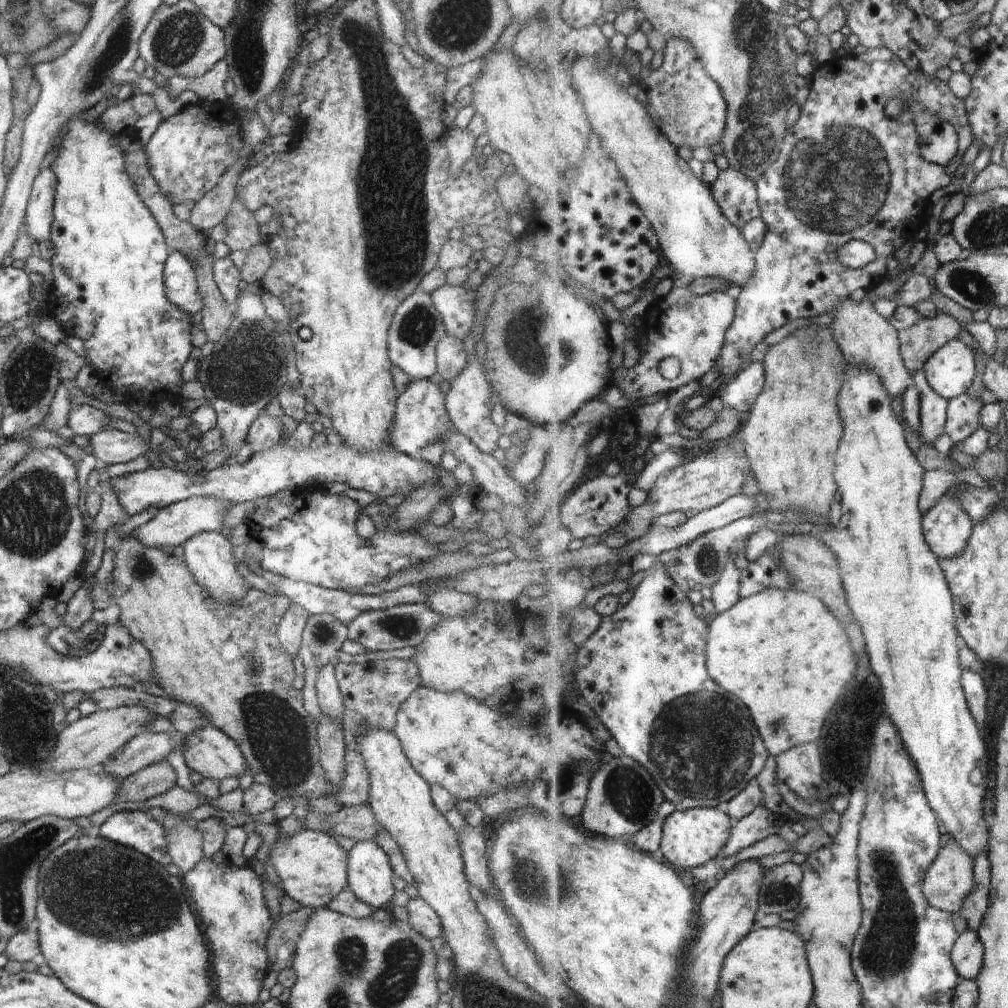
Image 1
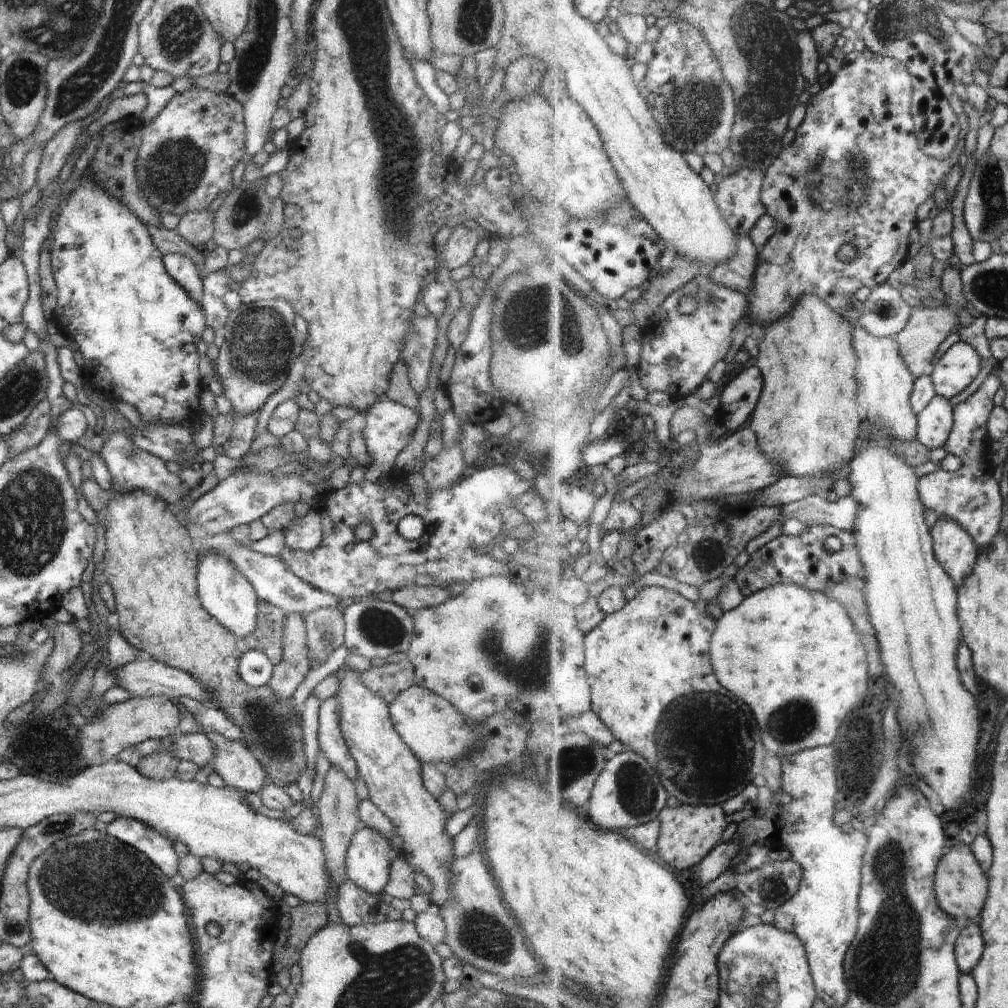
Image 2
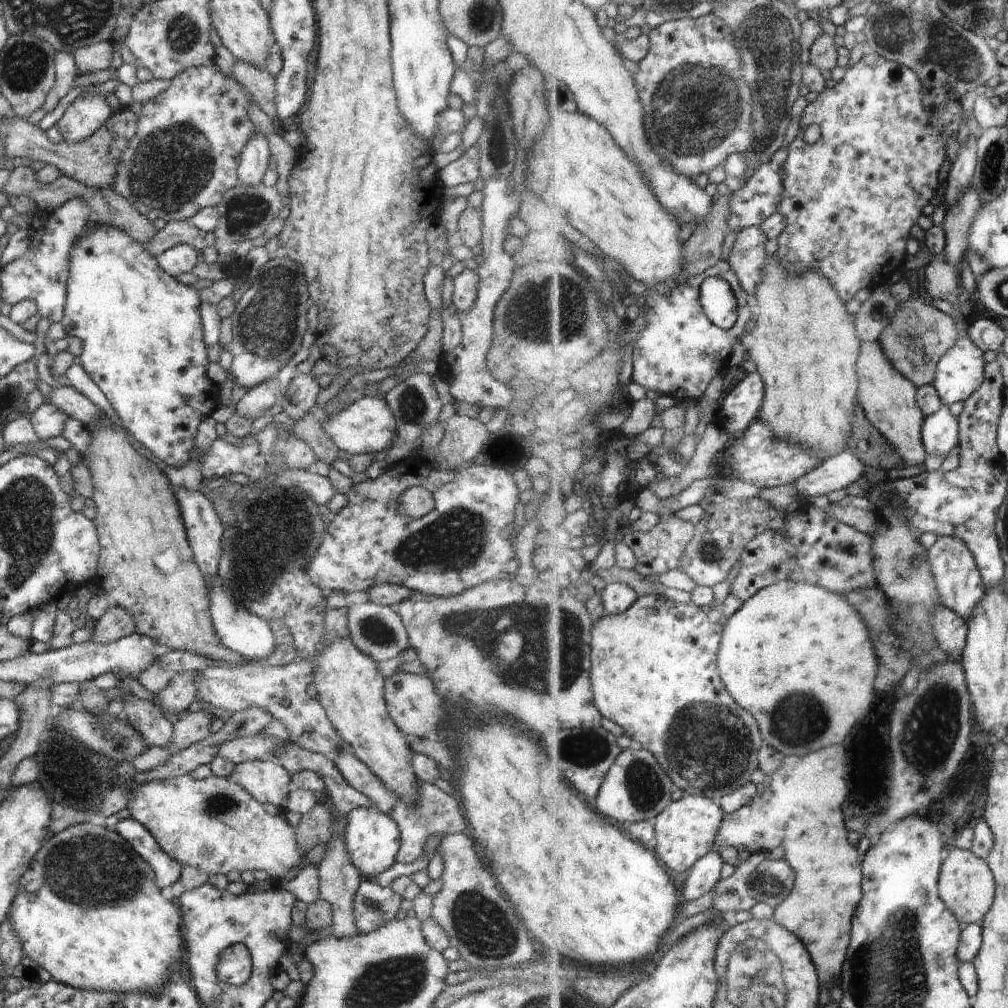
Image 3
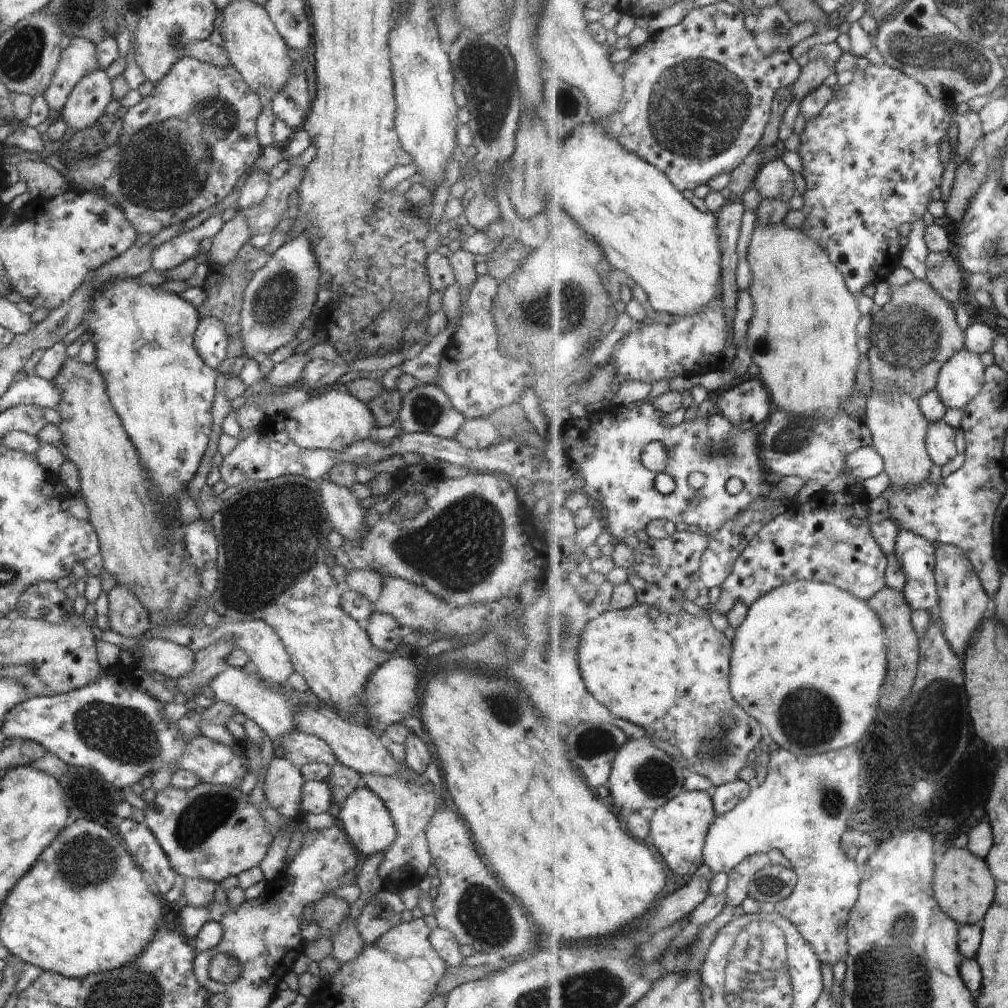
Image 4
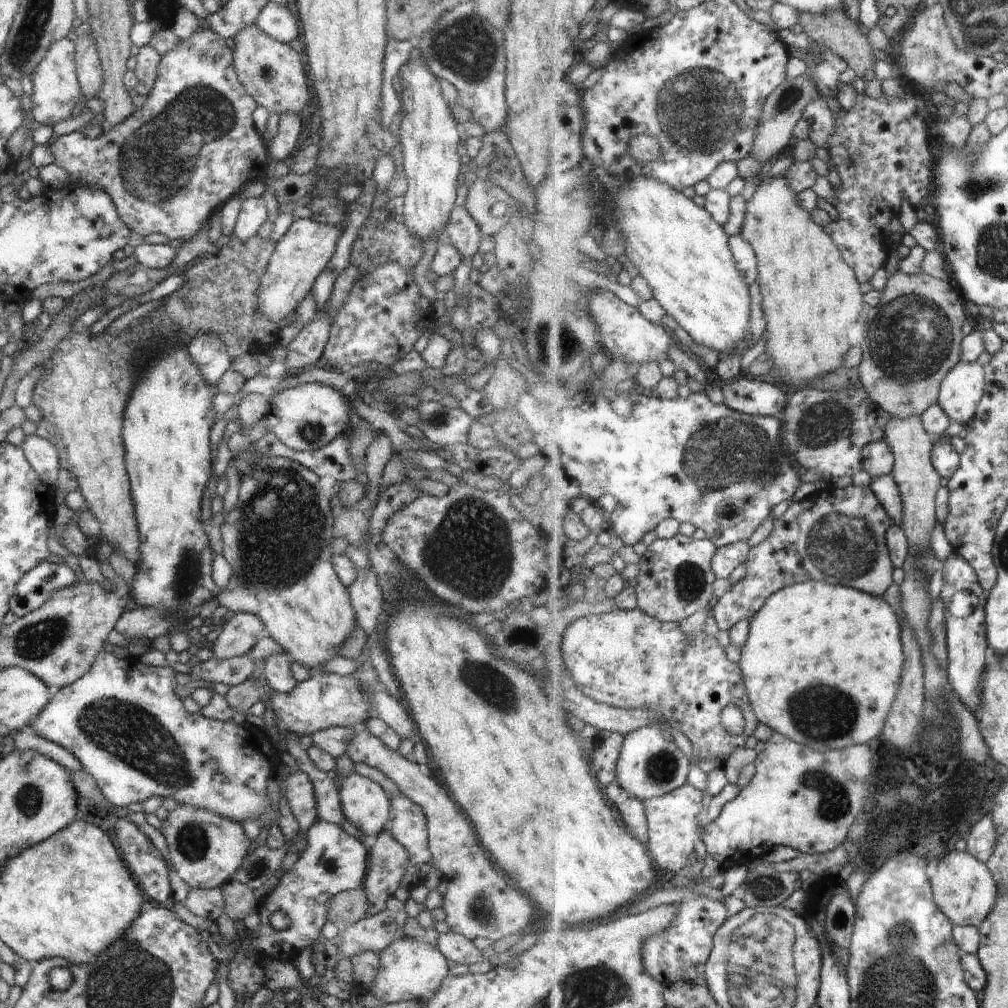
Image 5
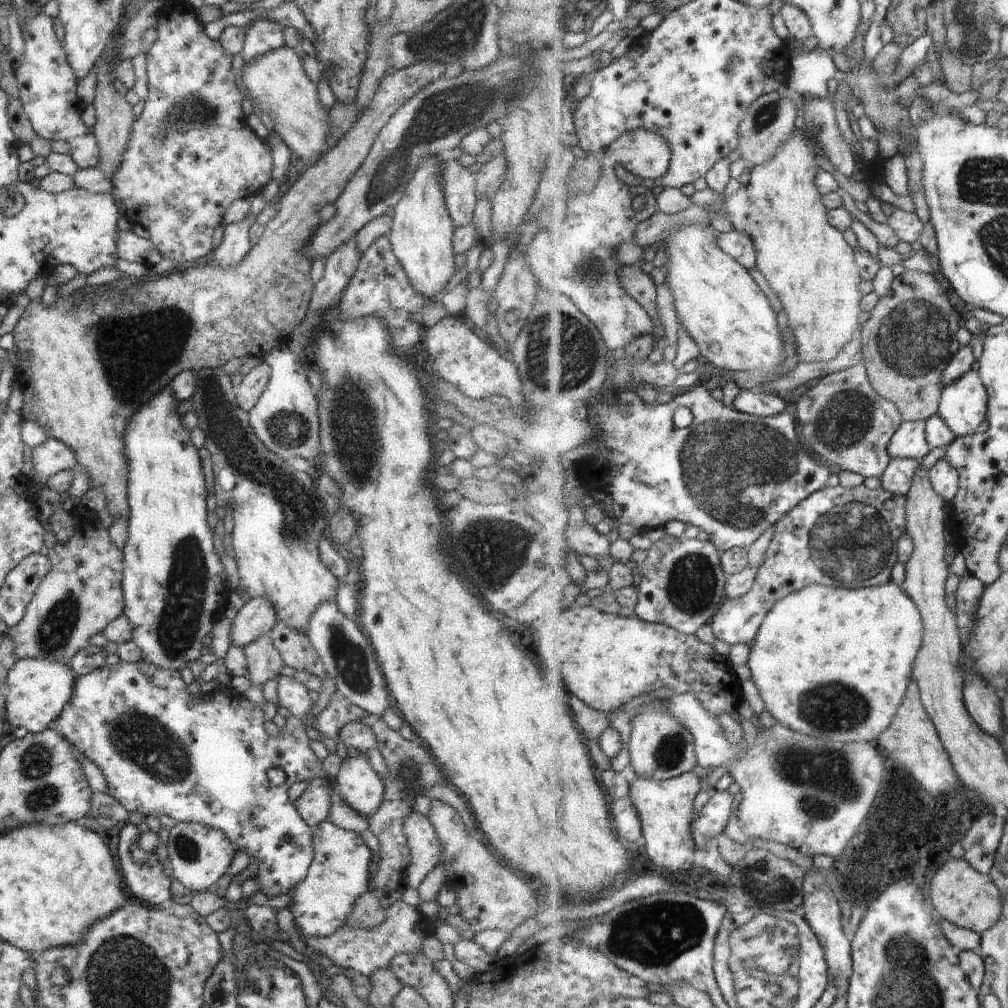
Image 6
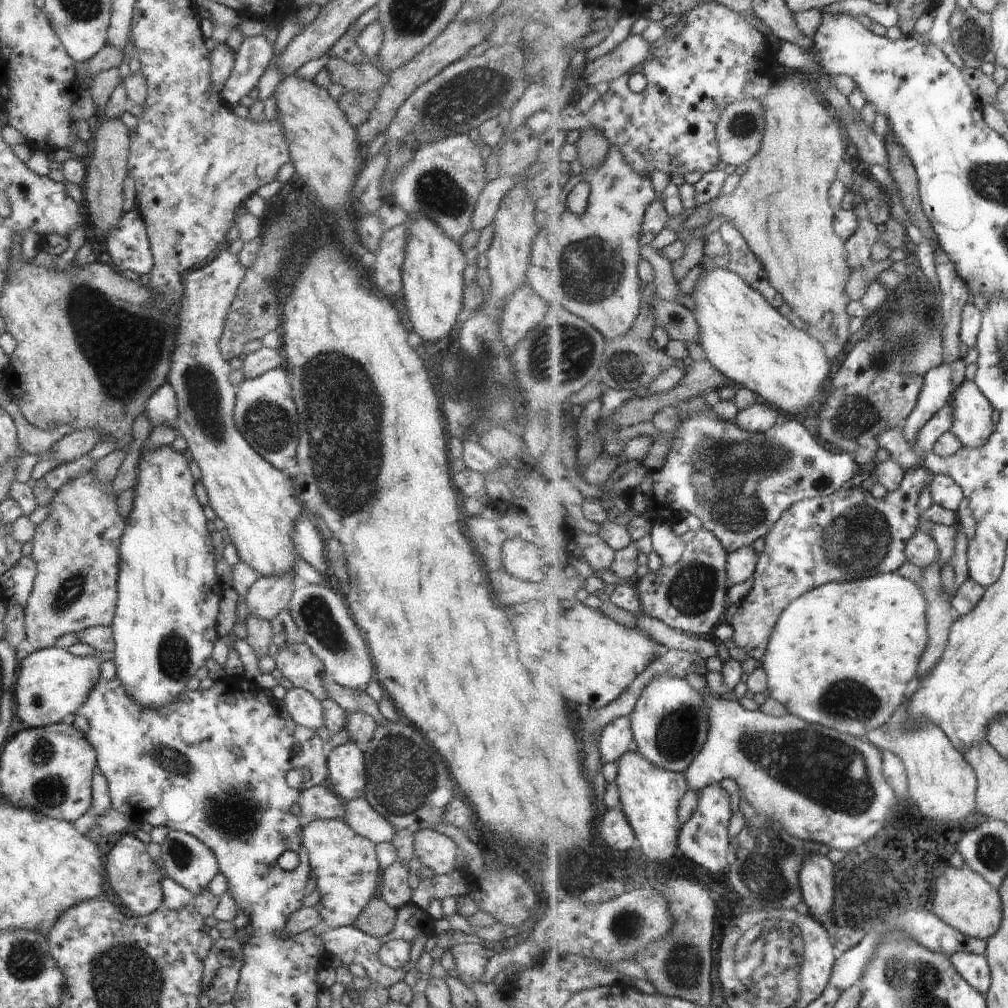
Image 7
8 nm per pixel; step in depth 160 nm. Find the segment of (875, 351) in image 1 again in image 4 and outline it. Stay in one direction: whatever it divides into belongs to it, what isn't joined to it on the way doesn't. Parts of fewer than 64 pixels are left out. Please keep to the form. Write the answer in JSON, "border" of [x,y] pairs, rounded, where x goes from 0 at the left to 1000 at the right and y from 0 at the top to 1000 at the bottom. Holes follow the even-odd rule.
{"border":[[[868,385],[861,400],[859,421],[868,433],[866,442],[878,454],[878,468],[883,472],[884,481],[904,484],[905,481],[915,481],[917,477],[922,477],[928,456],[921,446],[920,435],[926,421],[917,411],[912,395],[895,386],[878,390]]]}

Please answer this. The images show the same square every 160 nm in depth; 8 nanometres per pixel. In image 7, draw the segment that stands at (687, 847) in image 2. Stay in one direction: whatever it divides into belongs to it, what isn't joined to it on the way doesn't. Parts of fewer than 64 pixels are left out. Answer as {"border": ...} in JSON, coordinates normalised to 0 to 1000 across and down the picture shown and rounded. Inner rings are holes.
{"border":[[[625,744],[612,758],[614,770],[611,776],[615,782],[617,802],[637,837],[638,844],[645,851],[659,853],[672,848],[675,825],[678,823],[673,802],[677,792],[686,784],[682,769],[652,760],[643,752],[639,752],[639,748],[634,745]]]}

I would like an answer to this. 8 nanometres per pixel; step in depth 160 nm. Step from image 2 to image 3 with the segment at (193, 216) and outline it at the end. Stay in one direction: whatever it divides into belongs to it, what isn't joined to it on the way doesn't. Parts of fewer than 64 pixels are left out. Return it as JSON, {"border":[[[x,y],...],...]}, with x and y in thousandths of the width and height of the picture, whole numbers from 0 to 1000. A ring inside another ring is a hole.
{"border":[[[188,218],[171,219],[162,228],[155,230],[147,242],[141,242],[141,248],[155,256],[177,242],[187,242],[200,251],[202,247],[213,243],[213,233],[197,228]]]}

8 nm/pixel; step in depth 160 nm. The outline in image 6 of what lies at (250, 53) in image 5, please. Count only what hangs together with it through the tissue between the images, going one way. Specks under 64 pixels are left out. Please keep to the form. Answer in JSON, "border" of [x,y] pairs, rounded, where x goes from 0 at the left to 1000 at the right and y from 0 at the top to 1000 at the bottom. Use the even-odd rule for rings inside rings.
{"border":[[[282,45],[244,62],[240,67],[240,79],[252,103],[256,103],[256,107],[268,113],[273,120],[272,127],[286,147],[306,166],[313,163],[317,159],[317,151],[325,148],[323,142],[328,125],[325,110],[320,109],[316,101],[314,85],[304,75],[295,50]]]}

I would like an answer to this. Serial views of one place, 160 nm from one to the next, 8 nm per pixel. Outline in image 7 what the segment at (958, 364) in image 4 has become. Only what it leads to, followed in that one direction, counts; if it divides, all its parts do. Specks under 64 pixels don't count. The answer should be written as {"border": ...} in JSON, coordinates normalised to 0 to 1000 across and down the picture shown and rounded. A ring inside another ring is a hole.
{"border":[[[959,378],[948,389],[946,423],[944,428],[954,437],[957,444],[974,444],[983,438],[990,423],[986,423],[986,407],[982,396],[967,378]]]}

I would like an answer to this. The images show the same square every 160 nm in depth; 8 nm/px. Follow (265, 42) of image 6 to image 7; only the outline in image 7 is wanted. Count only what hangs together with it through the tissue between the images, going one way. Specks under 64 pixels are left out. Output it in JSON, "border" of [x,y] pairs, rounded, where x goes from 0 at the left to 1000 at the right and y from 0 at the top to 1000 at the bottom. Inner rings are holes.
{"border":[[[262,35],[244,37],[232,52],[232,64],[219,96],[227,103],[235,103],[255,86],[259,75],[272,57],[272,47]]]}

